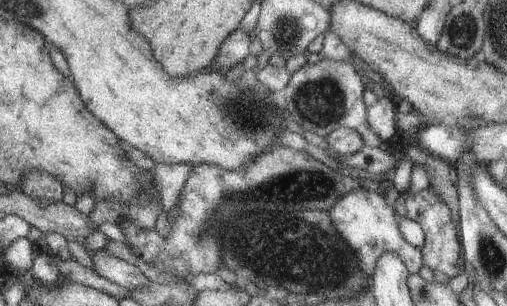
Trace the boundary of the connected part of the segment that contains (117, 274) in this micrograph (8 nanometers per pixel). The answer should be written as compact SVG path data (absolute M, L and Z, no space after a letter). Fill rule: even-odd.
M105 249L90 253L94 269L100 276L132 290L141 286L147 287L150 282L135 265L110 255Z

